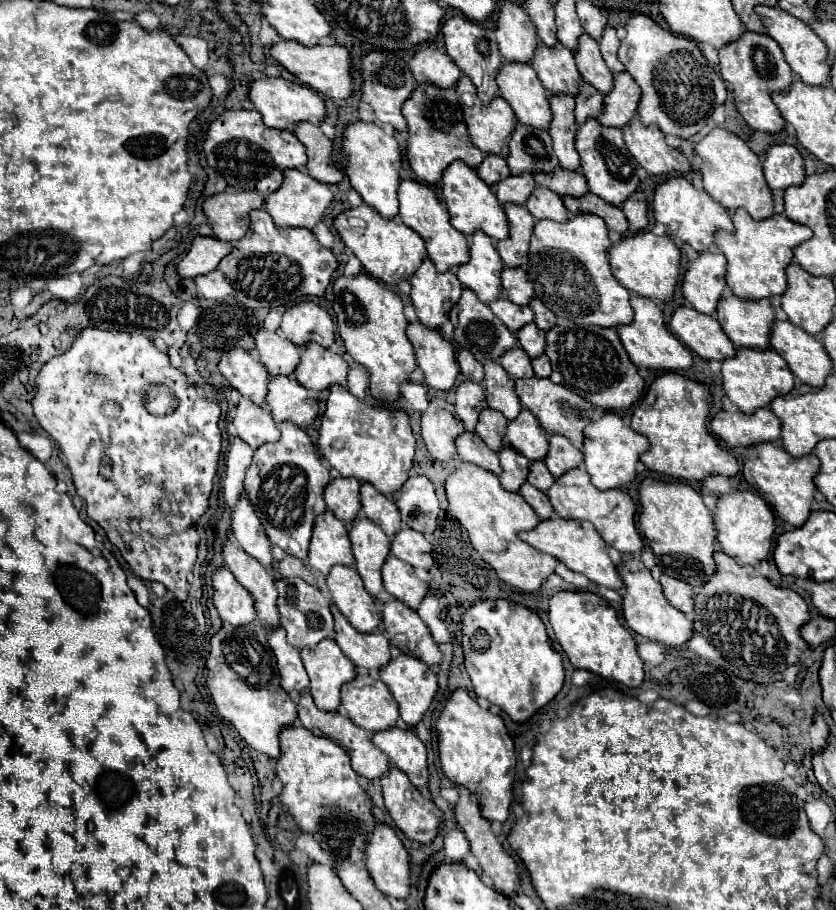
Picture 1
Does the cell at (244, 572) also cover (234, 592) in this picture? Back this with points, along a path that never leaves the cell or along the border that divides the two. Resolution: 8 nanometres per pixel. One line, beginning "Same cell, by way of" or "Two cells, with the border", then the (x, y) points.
Two cells, with the border (223, 566), (228, 567), (234, 574), (234, 577), (252, 593), (258, 620)

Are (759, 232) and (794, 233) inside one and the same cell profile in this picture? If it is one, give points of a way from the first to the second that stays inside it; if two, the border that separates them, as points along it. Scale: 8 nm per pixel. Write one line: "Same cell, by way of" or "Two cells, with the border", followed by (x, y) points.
Same cell, by way of (777, 239)

